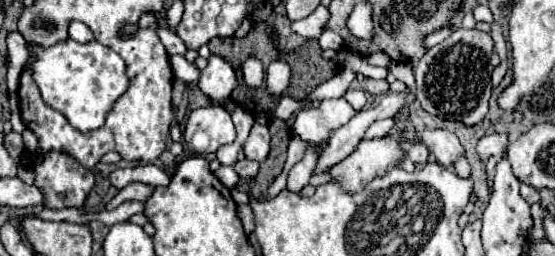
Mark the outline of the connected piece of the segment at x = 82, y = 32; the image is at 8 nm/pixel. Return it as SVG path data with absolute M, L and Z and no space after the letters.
M72 21L68 29L69 37L79 43L87 43L93 40L94 36L91 30L79 21Z

